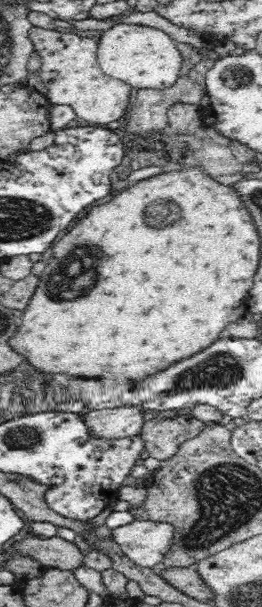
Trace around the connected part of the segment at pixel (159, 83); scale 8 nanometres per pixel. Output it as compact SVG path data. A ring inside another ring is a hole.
M120 23L99 35L98 61L104 73L126 83L136 90L164 91L180 79L182 55L175 42L165 31L141 25Z

